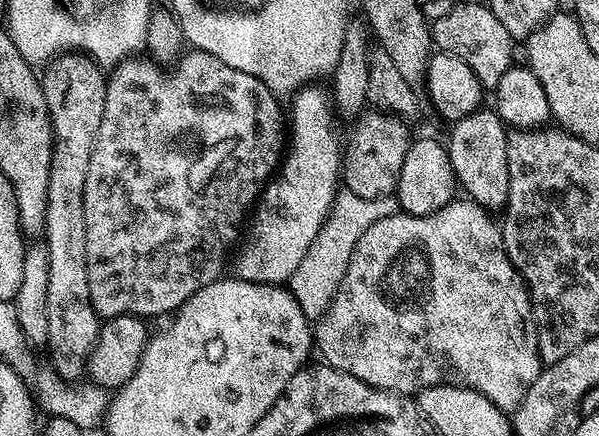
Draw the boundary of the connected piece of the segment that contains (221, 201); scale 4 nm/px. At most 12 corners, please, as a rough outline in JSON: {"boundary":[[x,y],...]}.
{"boundary":[[204,50],[107,76],[83,182],[101,318],[222,275],[283,156]]}

